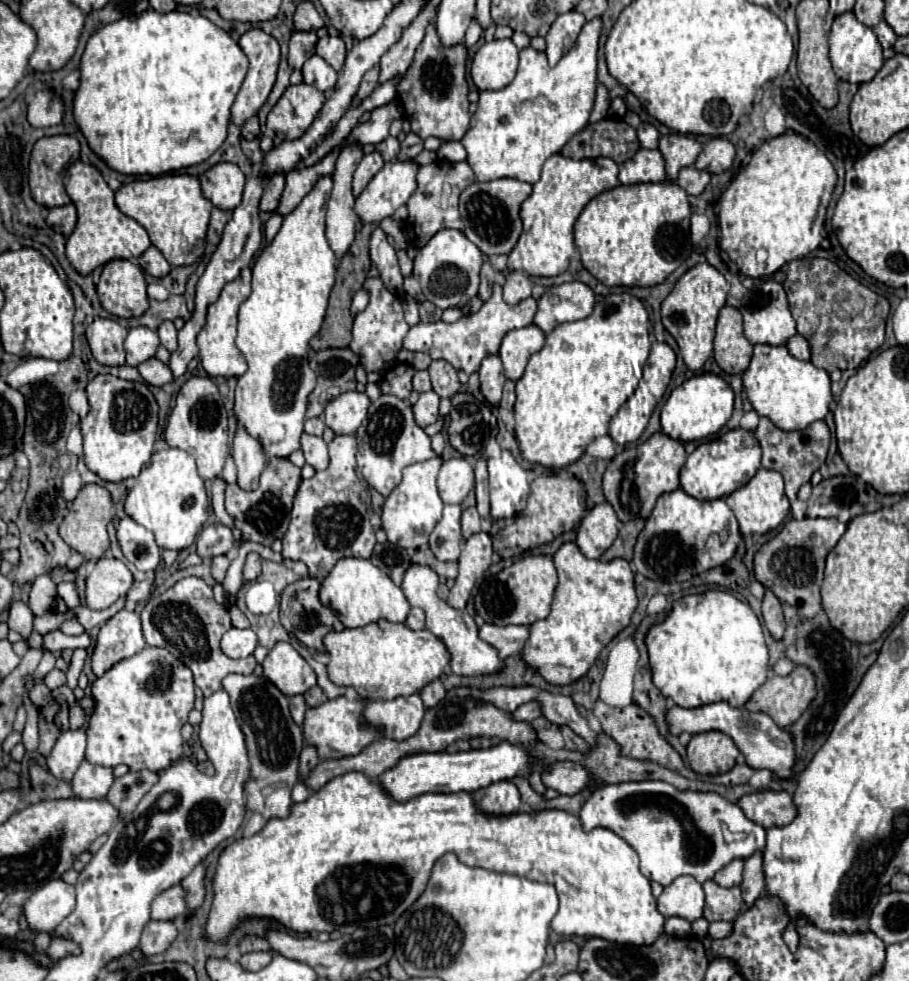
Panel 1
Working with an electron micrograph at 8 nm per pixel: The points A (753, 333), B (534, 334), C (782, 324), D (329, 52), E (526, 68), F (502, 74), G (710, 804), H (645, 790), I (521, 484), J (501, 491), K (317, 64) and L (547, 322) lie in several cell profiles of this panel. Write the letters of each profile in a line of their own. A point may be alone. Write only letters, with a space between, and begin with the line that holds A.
A C
B
D
E
F
G H
I J
K
L

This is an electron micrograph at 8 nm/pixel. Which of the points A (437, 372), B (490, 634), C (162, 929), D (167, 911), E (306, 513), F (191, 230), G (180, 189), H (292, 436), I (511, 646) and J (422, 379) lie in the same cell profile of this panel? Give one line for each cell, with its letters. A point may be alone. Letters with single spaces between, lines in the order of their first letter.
A
B I
C
D
E
F G
H
J

